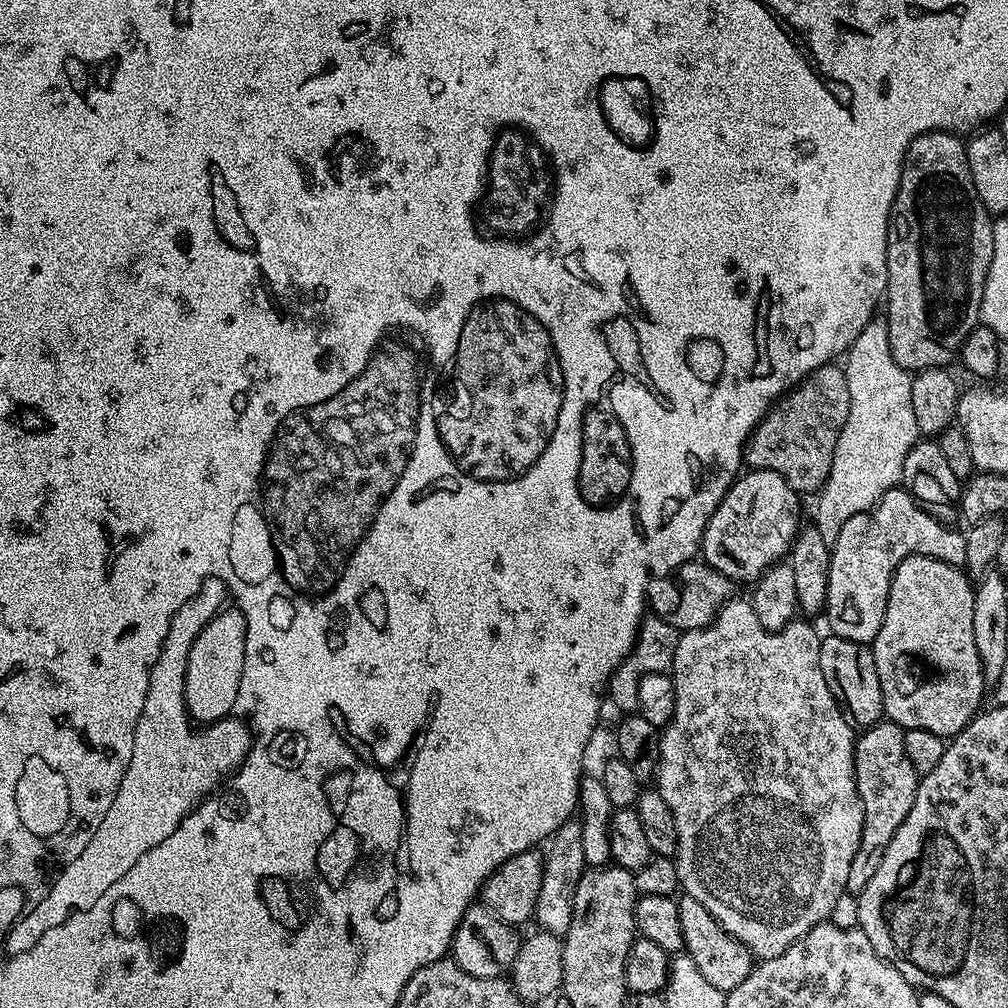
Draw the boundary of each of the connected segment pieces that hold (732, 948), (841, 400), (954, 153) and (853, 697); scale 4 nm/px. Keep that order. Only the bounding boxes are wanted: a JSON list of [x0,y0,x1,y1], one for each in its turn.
[[677,895,754,994],[747,363,850,493],[886,132,994,374],[820,635,884,730]]

